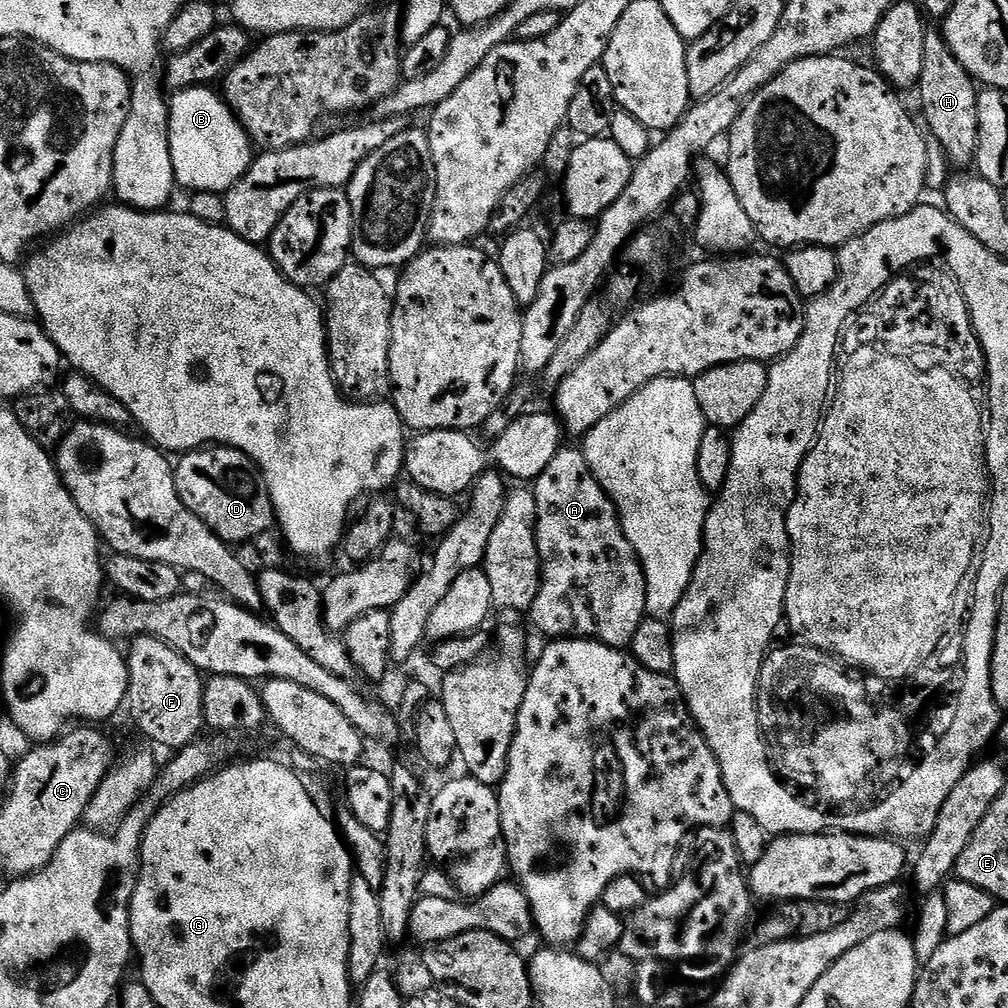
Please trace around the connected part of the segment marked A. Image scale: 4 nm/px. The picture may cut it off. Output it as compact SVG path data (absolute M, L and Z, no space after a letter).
M561 447L550 466L534 482L536 494L536 545L540 559L540 589L530 619L544 638L601 640L612 648L627 649L645 620L648 607L644 568L632 544L624 537L616 503L594 478L579 447Z

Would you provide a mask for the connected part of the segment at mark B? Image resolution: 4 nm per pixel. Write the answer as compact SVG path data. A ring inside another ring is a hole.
M215 87L181 88L168 106L168 141L176 183L192 192L227 193L254 159L252 137Z

